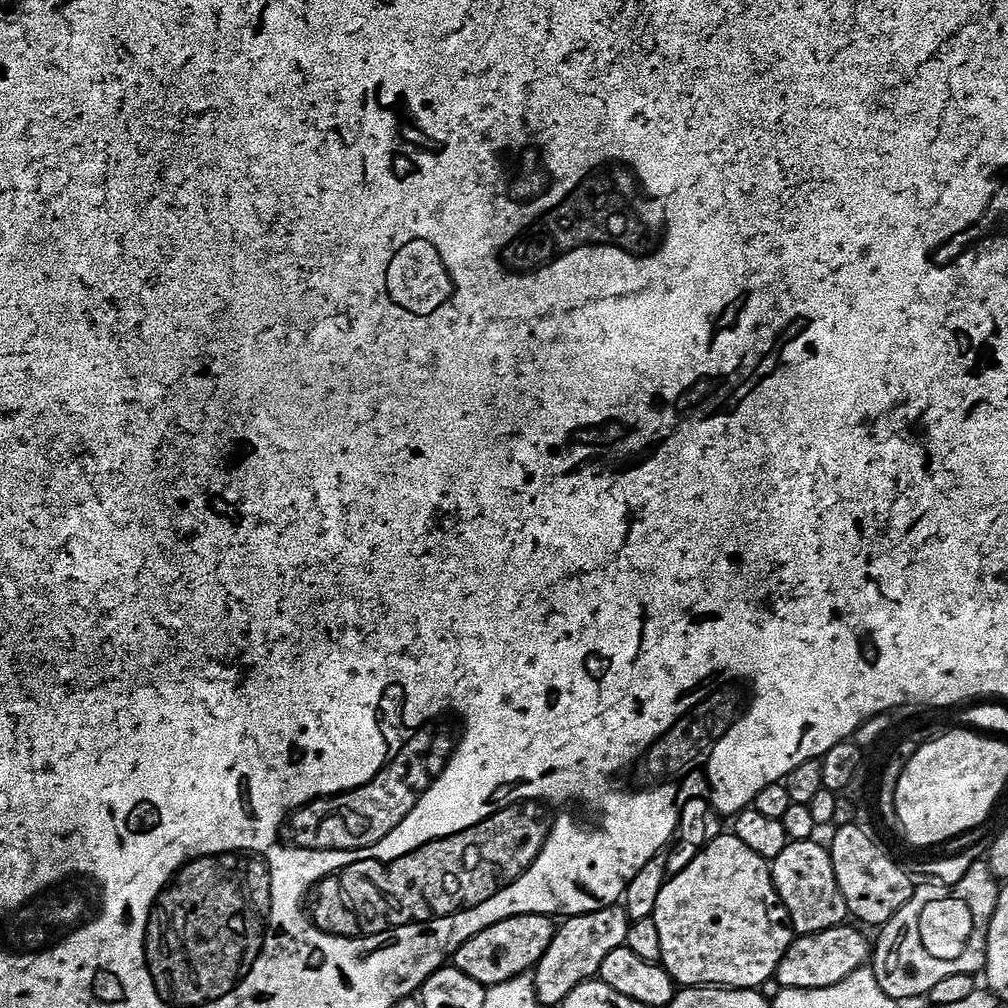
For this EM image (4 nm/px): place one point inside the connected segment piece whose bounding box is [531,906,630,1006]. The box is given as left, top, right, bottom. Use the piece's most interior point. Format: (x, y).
(577, 948)

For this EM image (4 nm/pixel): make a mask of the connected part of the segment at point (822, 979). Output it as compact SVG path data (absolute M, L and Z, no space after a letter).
M855 923L836 924L821 932L806 932L790 942L786 954L778 962L774 975L783 988L817 988L834 986L846 974L865 967L870 960L870 940L867 940Z

